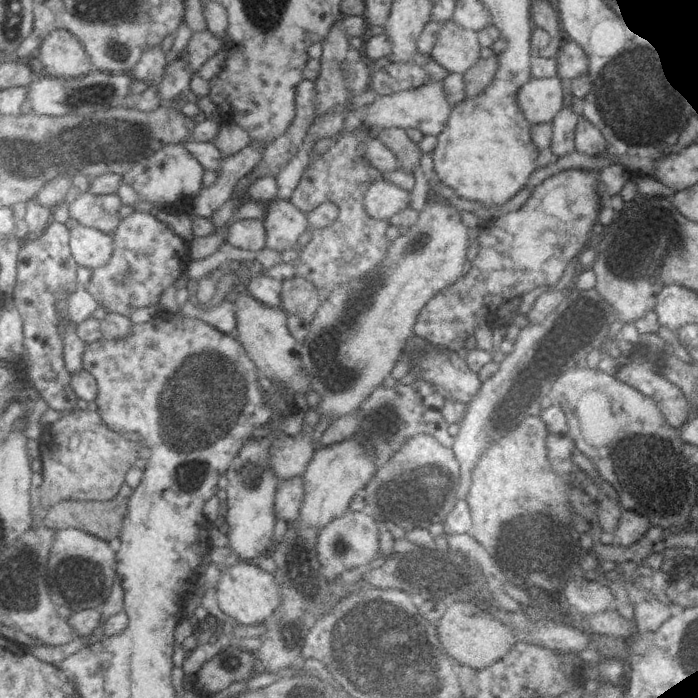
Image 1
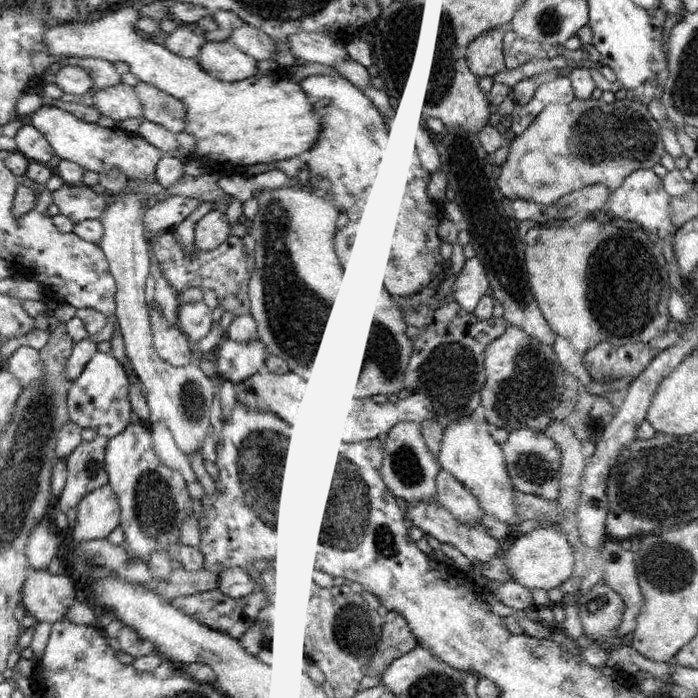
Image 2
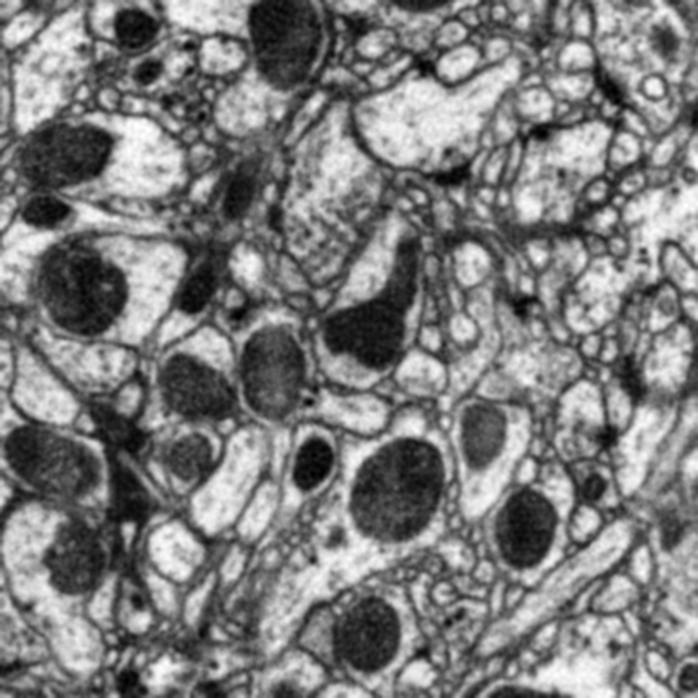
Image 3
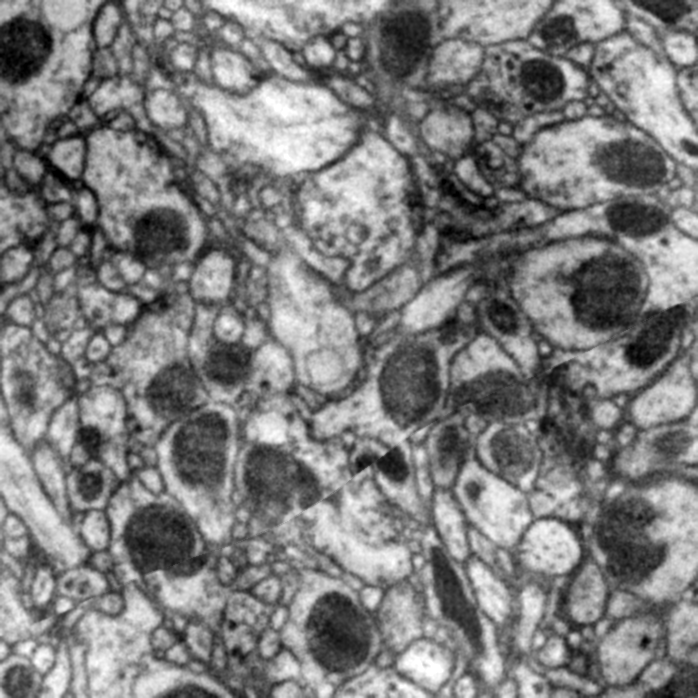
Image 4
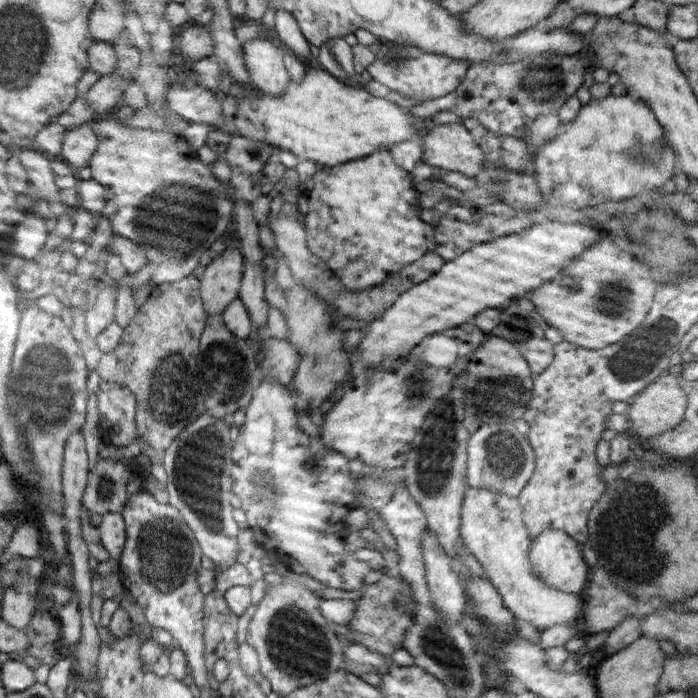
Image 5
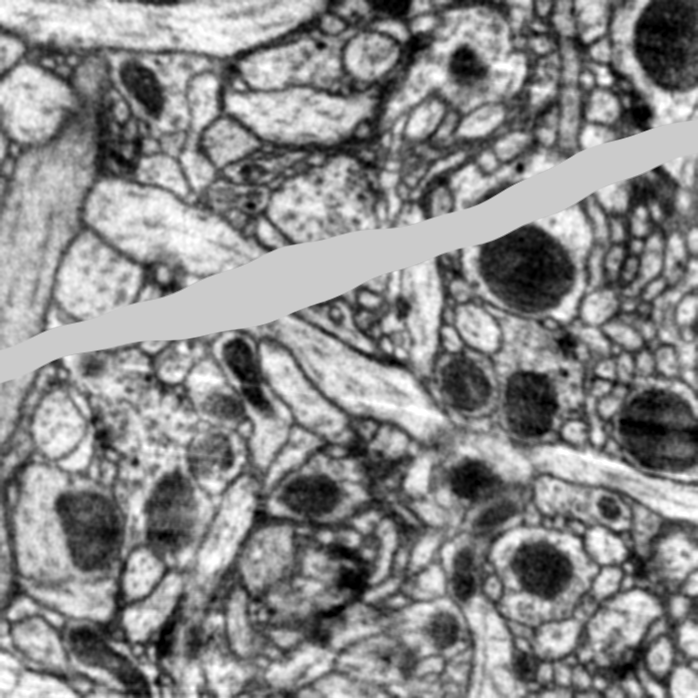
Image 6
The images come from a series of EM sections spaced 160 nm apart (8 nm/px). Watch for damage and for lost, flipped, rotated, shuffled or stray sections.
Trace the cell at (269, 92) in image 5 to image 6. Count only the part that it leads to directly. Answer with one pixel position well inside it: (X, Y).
(423, 120)

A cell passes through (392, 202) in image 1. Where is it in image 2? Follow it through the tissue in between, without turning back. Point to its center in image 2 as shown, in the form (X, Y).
(213, 231)

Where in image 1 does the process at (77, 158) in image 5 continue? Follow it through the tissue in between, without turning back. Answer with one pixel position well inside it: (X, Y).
(377, 1)

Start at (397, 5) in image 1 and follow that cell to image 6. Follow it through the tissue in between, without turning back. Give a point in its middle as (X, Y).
(525, 266)

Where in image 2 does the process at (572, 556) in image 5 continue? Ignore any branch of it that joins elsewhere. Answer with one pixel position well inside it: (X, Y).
(541, 558)

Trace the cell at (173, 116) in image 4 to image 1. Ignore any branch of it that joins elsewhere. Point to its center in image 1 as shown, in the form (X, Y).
(456, 51)

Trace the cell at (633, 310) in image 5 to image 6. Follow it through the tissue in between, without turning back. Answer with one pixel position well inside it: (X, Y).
(92, 286)

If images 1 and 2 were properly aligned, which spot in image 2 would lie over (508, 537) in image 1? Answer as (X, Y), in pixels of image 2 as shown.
(603, 307)

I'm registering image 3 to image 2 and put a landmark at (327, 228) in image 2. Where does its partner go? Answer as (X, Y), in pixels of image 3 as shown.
(358, 236)

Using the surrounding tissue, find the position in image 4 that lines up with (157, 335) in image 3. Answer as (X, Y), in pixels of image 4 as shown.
(530, 339)

